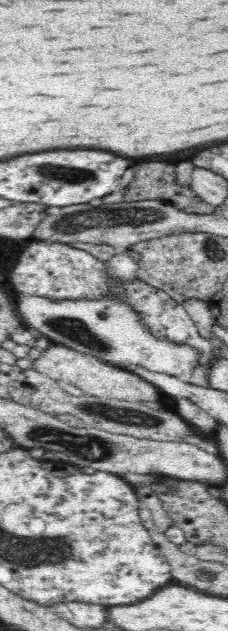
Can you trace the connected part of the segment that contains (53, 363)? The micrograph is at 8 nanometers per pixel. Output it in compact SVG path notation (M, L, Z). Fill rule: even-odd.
M54 342L46 350L42 350L40 356L33 358L33 368L55 381L64 380L64 382L80 388L85 394L104 399L109 398L130 402L158 402L161 395L159 389L153 384L142 380L130 371L110 365L95 356L78 352Z

